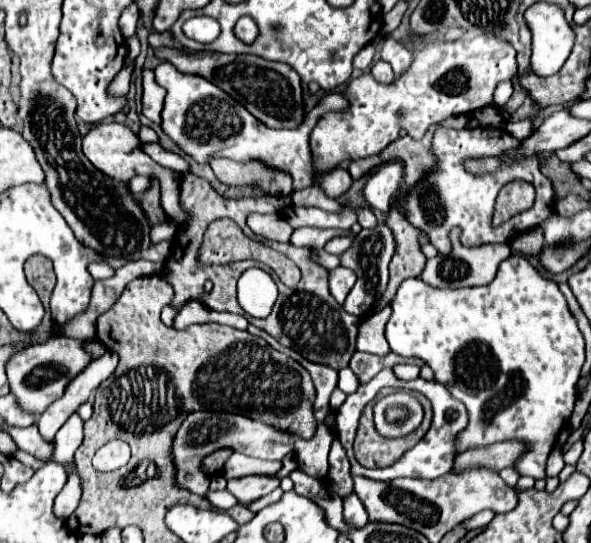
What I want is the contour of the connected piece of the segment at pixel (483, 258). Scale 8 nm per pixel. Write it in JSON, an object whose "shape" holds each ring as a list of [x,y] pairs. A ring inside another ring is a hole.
{"shape":[[[455,244],[453,252],[449,256],[435,256],[427,260],[427,266],[421,274],[423,282],[427,282],[433,288],[467,288],[467,286],[483,286],[493,282],[499,264],[511,254],[511,248],[507,244],[485,244],[467,248],[463,244]]]}

